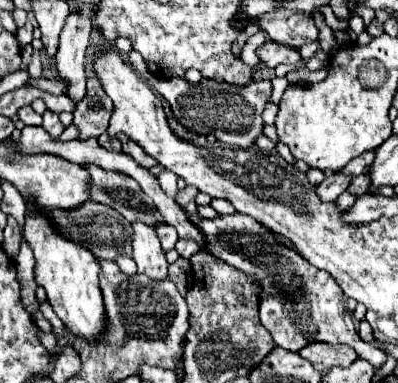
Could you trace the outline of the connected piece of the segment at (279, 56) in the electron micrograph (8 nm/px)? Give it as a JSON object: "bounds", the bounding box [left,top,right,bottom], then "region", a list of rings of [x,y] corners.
{"bounds":[257,40,301,68],"region":[[[267,40],[259,50],[257,50],[259,58],[269,66],[275,68],[277,64],[297,64],[301,60],[299,50],[297,48],[289,48],[289,46],[281,46],[277,42]]]}

